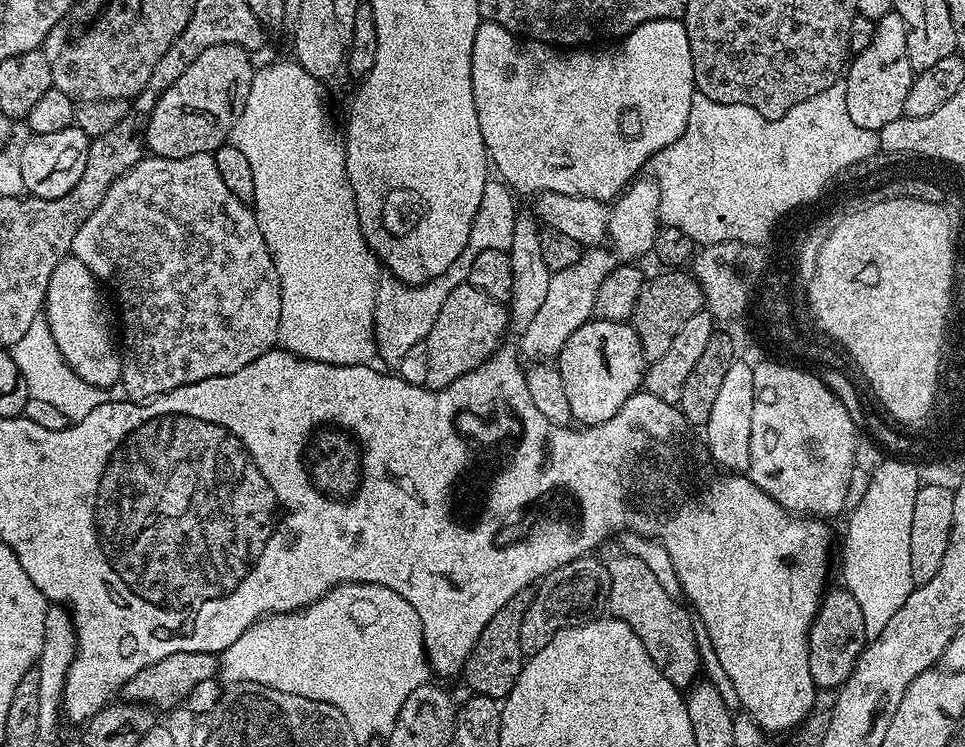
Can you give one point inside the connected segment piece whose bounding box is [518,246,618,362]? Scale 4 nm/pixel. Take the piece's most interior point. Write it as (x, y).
(569, 302)

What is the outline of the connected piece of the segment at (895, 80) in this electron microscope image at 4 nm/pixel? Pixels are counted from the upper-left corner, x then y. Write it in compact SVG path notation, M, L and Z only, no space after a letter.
M895 10L887 12L876 21L870 46L855 53L847 65L842 80L846 90L846 114L866 130L890 126L890 122L904 115L906 94L910 94L913 75L910 54L906 54L906 22Z

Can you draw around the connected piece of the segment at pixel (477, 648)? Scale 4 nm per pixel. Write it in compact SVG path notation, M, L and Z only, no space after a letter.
M533 589L518 590L490 622L486 622L486 630L478 634L478 642L474 642L474 650L470 650L468 660L464 664L462 680L472 687L471 691L477 696L488 696L491 700L499 701L508 695L514 686L518 674L524 669L525 654L520 645L522 634L522 618L526 618L526 610L532 601Z

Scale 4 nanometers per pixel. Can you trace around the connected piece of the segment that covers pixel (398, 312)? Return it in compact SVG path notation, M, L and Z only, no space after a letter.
M490 178L482 190L482 206L478 206L478 214L472 223L470 238L456 261L438 278L428 280L424 284L403 284L396 276L381 275L376 286L376 305L374 306L374 334L376 335L376 354L393 366L399 366L402 358L414 346L427 341L430 326L434 326L434 318L438 318L438 310L442 310L442 302L450 298L450 290L465 283L470 274L470 266L474 266L474 258L482 254L482 250L502 250L507 252L510 238L514 238L514 222L518 215L517 197L511 187L499 178Z

